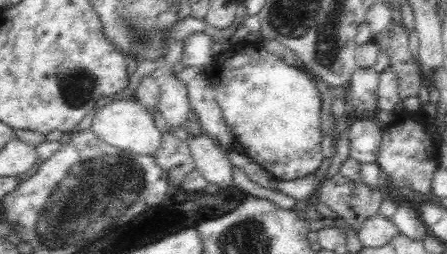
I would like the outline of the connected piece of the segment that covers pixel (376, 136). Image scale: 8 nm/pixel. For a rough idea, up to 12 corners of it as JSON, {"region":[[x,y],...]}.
{"region":[[359,118],[347,132],[348,156],[376,162],[382,130],[373,119]]}

